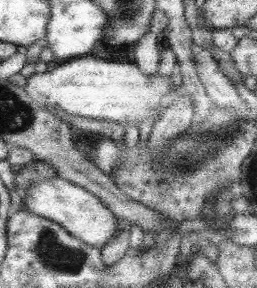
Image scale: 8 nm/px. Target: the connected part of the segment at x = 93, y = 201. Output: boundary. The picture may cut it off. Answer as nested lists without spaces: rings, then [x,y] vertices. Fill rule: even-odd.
[[[58,175],[36,179],[30,187],[26,187],[23,196],[21,193],[19,195],[28,213],[58,224],[87,246],[101,248],[115,234],[117,218],[101,204],[100,200],[91,192],[86,192]]]

